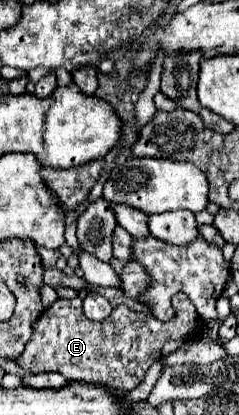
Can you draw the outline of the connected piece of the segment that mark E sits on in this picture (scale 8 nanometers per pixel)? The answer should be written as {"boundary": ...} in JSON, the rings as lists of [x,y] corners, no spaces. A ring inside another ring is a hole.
{"boundary":[[[184,293],[176,294],[173,299],[176,315],[170,321],[158,321],[152,313],[138,313],[126,305],[114,307],[108,319],[90,321],[82,313],[82,299],[58,299],[52,307],[40,315],[34,323],[34,333],[18,359],[18,365],[32,373],[56,371],[68,381],[88,381],[110,385],[118,391],[132,391],[144,379],[146,369],[160,359],[160,351],[170,339],[190,337],[202,327],[200,317],[192,301]]]}

